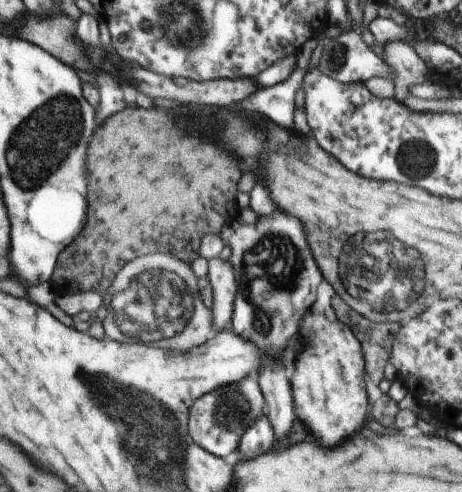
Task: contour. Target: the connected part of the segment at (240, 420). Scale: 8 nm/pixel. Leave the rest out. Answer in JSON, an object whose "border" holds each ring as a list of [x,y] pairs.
{"border":[[[244,376],[240,382],[228,384],[215,391],[205,393],[189,407],[187,434],[193,443],[213,456],[225,458],[239,449],[241,435],[259,419],[265,416],[263,391],[255,376]]]}

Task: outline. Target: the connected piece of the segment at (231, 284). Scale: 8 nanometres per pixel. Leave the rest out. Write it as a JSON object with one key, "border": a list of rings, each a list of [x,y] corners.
{"border":[[[215,257],[207,261],[207,280],[212,290],[212,304],[209,310],[212,327],[217,332],[231,322],[232,308],[235,306],[235,296],[239,293],[239,285],[228,260],[223,261]]]}

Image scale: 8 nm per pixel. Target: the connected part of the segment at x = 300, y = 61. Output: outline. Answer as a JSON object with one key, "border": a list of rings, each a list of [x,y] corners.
{"border":[[[311,38],[303,44],[294,56],[296,65],[289,76],[270,87],[257,89],[255,96],[249,96],[239,106],[241,110],[261,110],[261,114],[273,120],[281,128],[291,128],[291,114],[293,114],[293,94],[301,86],[302,78],[306,73],[311,51],[316,46],[316,38]]]}

